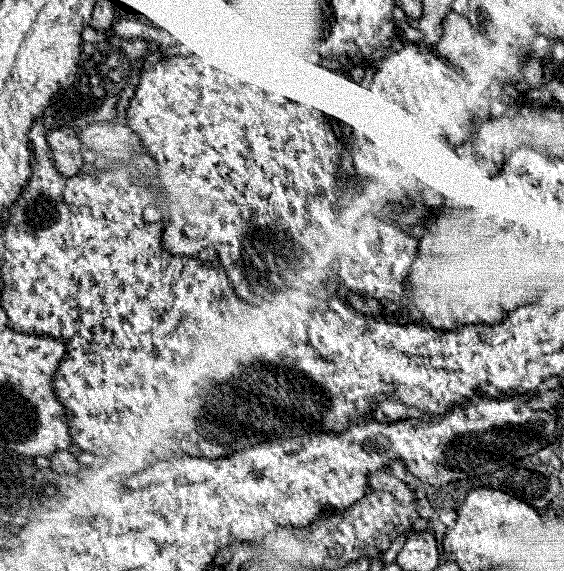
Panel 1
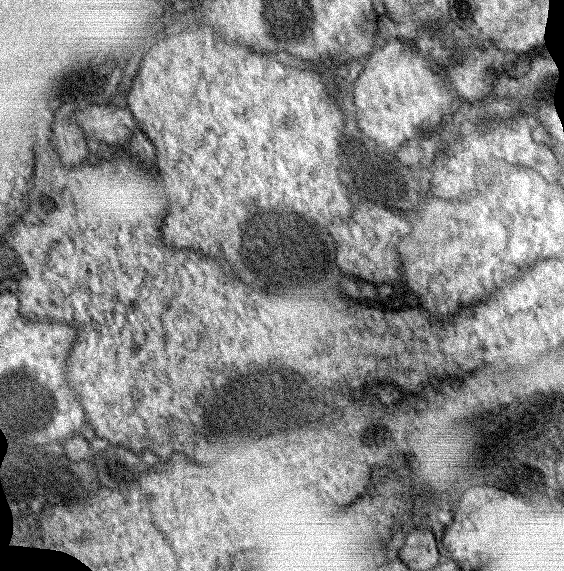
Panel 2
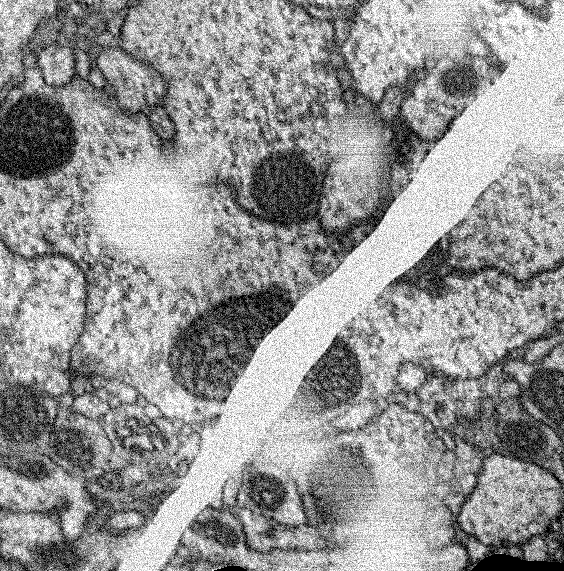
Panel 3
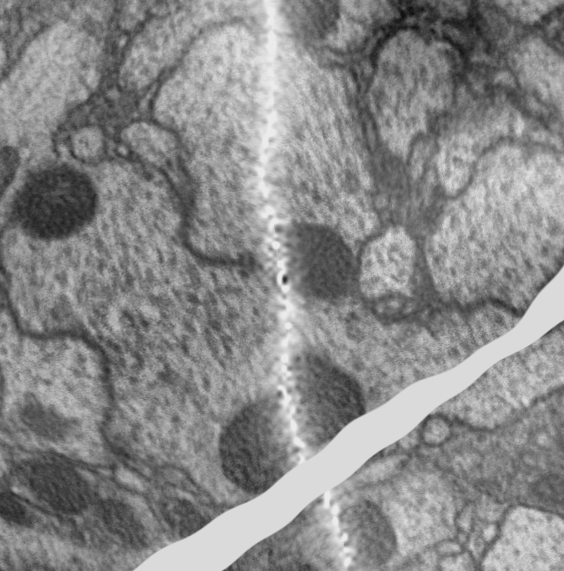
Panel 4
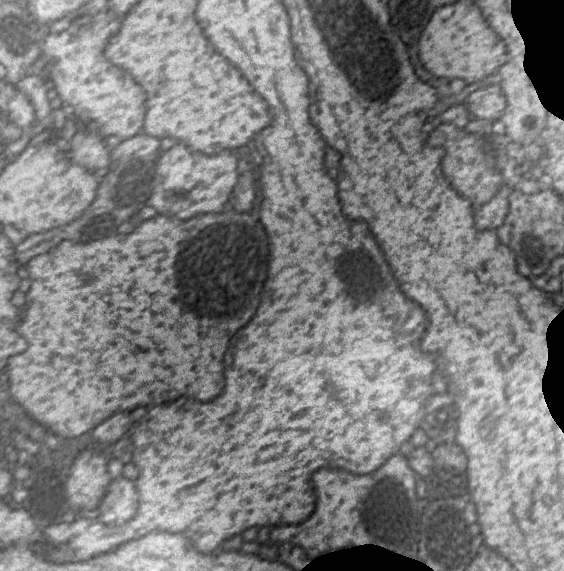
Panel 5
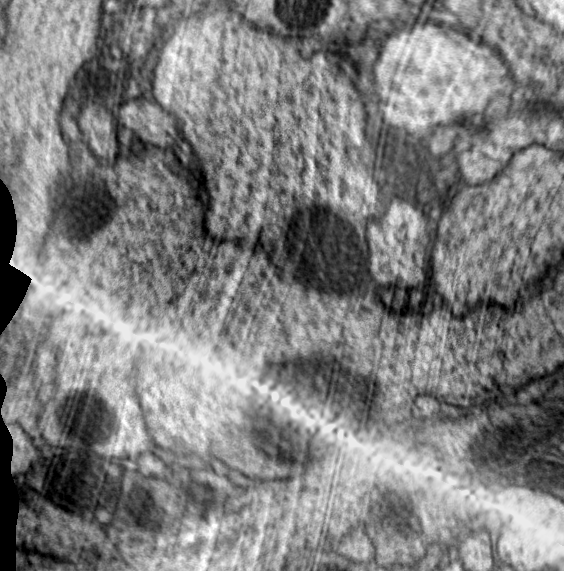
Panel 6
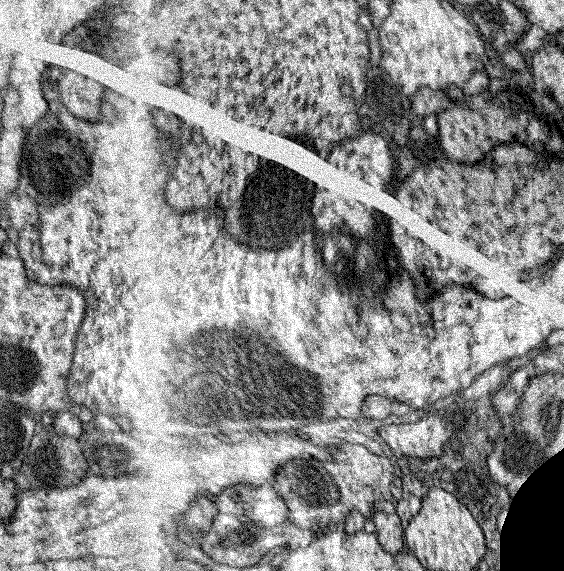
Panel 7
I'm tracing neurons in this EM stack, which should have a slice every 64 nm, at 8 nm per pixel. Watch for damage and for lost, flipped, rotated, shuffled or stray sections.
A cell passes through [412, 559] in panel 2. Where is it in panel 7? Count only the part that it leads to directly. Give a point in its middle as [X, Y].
[389, 532]

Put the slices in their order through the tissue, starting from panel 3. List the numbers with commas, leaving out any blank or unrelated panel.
3, 4, 7, 6, 1, 2, 5

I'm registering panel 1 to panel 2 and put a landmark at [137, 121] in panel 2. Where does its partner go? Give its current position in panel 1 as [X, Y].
[136, 138]

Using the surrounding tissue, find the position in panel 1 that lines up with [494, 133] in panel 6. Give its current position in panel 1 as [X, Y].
[482, 129]

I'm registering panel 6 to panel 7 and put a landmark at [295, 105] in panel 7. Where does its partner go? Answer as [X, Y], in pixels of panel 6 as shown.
[308, 172]

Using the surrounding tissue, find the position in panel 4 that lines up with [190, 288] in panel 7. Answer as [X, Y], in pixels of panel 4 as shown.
[254, 348]

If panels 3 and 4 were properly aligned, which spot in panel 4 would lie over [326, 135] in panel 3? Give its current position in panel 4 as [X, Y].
[360, 212]

